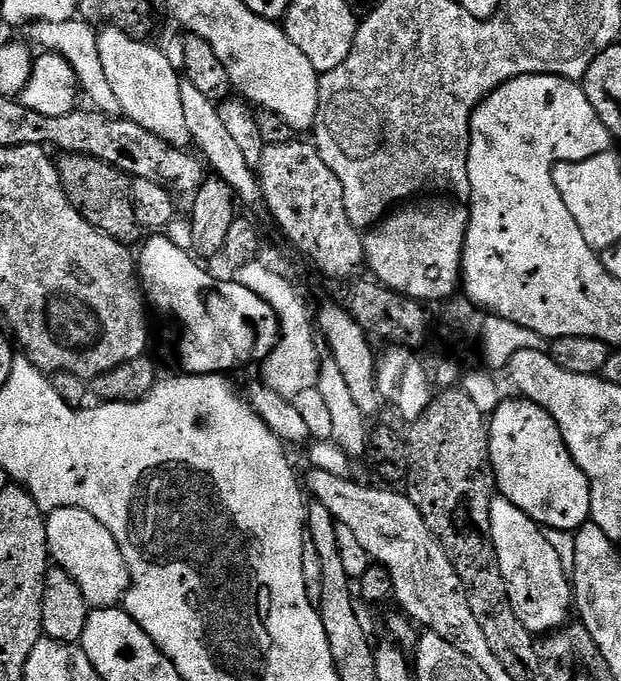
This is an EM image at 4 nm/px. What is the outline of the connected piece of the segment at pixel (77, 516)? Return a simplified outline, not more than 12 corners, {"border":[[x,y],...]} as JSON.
{"border":[[61,508],[54,548],[101,605],[119,605],[132,568],[88,508]]}

